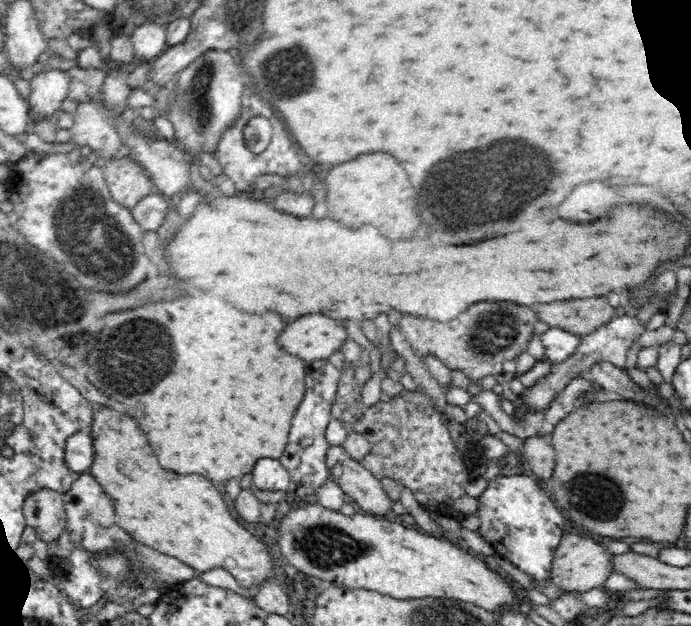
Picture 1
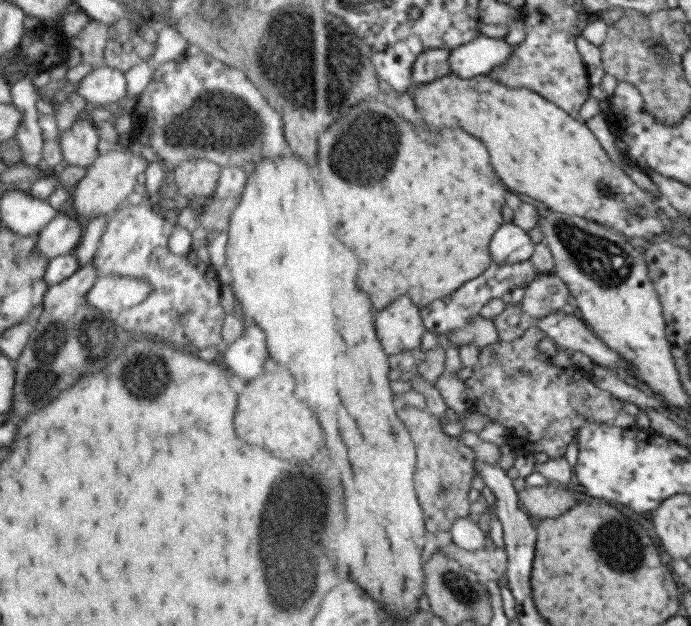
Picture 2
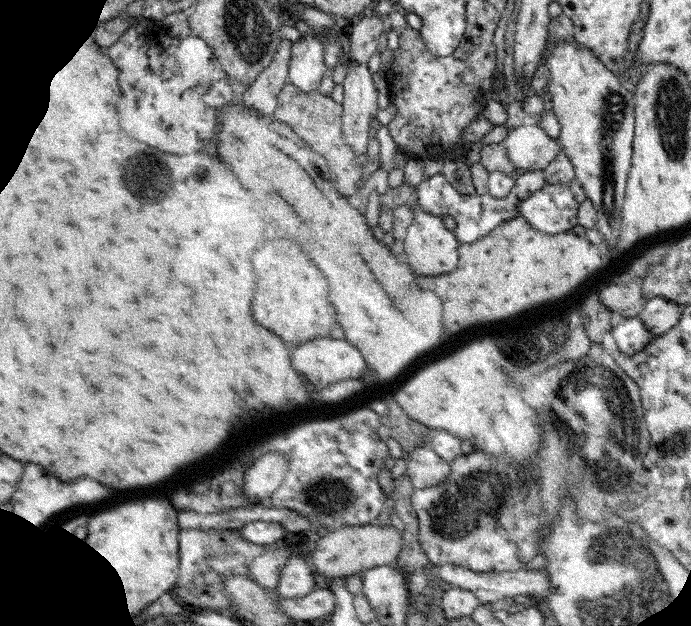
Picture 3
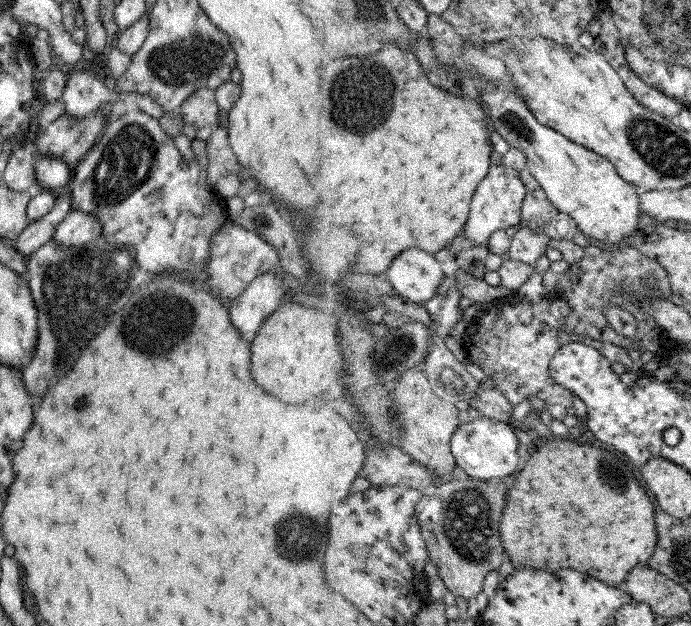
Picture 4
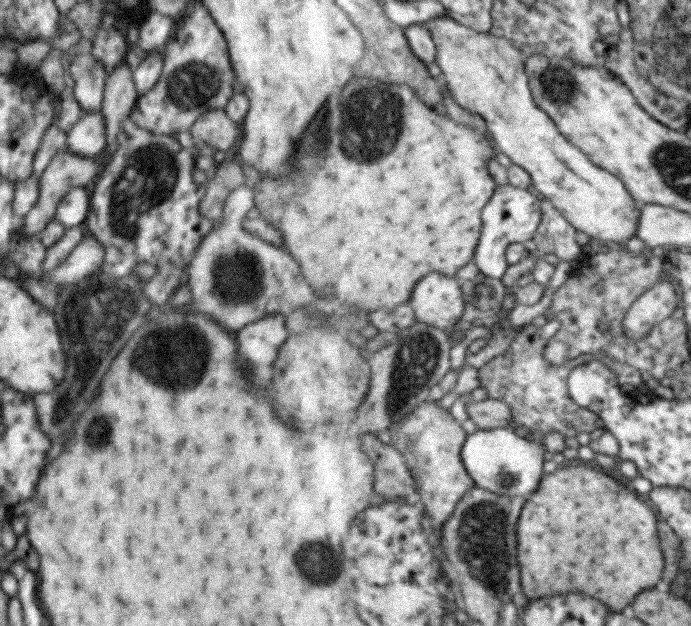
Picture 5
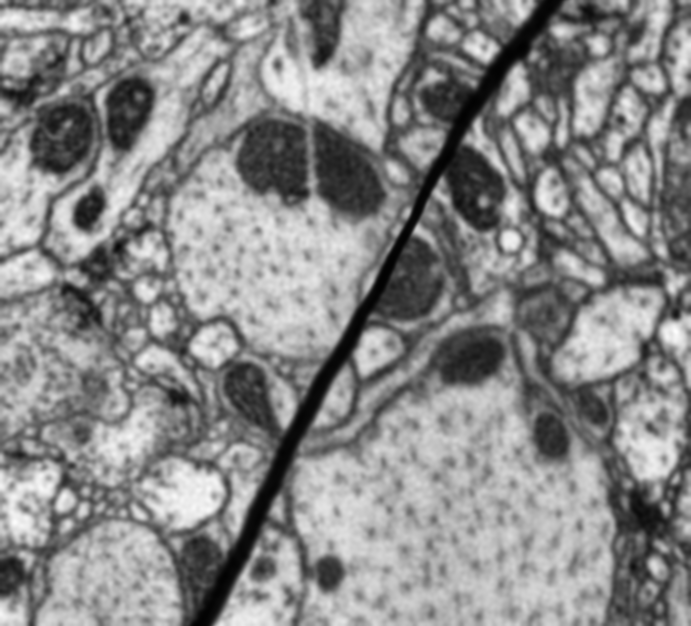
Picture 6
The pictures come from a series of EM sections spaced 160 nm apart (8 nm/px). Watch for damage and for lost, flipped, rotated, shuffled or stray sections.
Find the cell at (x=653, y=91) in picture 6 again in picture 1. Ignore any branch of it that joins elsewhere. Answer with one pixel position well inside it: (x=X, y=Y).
(x=24, y=40)

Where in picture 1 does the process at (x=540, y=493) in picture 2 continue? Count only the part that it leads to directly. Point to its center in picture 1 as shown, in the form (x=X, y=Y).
(x=538, y=451)

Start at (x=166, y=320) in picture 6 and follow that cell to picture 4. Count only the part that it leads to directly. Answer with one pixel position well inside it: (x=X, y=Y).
(x=496, y=205)

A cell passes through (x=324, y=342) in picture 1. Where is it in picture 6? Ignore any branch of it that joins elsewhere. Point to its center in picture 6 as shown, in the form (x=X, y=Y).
(x=214, y=343)

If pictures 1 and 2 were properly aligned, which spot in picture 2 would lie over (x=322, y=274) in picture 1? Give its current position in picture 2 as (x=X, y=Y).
(x=335, y=338)

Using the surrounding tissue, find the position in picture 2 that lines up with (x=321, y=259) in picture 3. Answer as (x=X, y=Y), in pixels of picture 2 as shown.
(x=330, y=419)

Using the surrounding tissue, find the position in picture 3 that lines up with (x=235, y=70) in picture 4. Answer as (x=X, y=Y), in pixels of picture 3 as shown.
(x=474, y=459)

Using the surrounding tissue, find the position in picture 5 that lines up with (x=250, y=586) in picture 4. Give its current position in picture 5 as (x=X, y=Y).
(x=262, y=603)

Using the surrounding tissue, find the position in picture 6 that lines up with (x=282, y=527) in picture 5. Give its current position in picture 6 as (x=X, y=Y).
(x=377, y=526)

